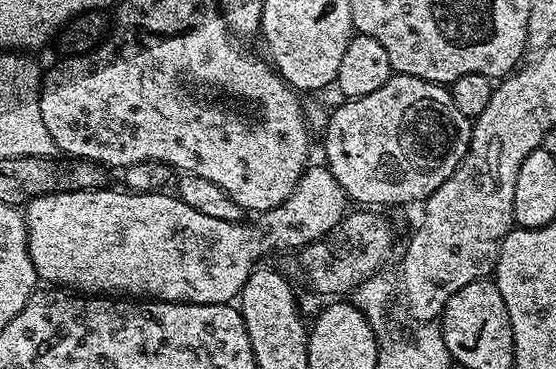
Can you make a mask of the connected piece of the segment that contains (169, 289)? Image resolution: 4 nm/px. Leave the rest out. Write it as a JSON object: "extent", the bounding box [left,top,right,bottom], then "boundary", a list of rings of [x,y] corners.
{"extent":[25,165,349,304],"boundary":[[[310,165],[303,172],[301,179],[298,180],[293,194],[286,199],[285,203],[278,204],[275,208],[262,213],[254,220],[255,228],[248,222],[232,222],[221,218],[209,218],[209,214],[197,214],[197,210],[185,206],[178,195],[171,194],[166,196],[166,191],[158,192],[129,192],[118,190],[114,192],[114,187],[95,188],[91,192],[50,192],[44,196],[34,196],[25,205],[25,215],[27,218],[27,245],[29,246],[29,258],[33,258],[35,272],[40,281],[46,282],[51,286],[62,286],[67,290],[74,290],[79,294],[114,294],[119,298],[150,298],[152,300],[168,300],[170,304],[230,304],[243,291],[245,282],[255,271],[259,260],[263,256],[275,250],[301,250],[305,245],[312,244],[323,236],[327,236],[332,229],[336,228],[340,221],[345,217],[349,201],[344,191],[341,190],[340,183],[333,178],[333,174],[326,168],[326,165]]]}

